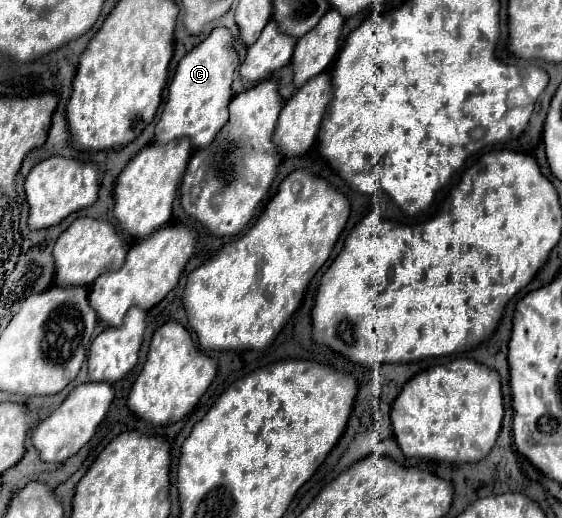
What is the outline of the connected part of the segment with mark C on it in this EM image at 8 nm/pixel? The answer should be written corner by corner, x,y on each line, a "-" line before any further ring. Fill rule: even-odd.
217,27
211,35
191,49
177,65
175,77
169,85
169,97
163,107
161,119
155,125
155,145
167,145
173,139
189,137
195,149
205,149
213,143
215,135
229,121
227,105
233,99
231,83
239,55
233,49
233,35
225,27

